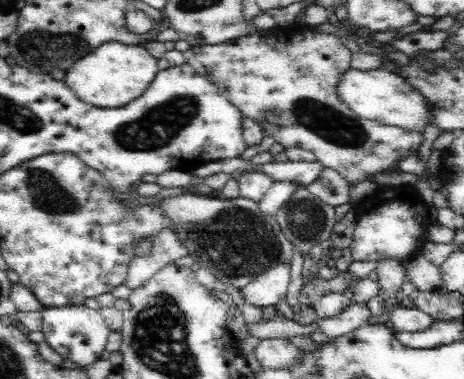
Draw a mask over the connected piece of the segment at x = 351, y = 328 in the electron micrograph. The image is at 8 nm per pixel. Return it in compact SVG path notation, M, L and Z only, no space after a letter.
M352 303L339 315L327 320L318 319L321 332L332 338L340 338L359 330L373 321L371 311L366 303Z

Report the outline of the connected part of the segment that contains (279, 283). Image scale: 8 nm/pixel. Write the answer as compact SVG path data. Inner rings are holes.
M279 263L268 272L253 279L240 291L247 305L263 309L276 305L287 296L289 282L290 263Z

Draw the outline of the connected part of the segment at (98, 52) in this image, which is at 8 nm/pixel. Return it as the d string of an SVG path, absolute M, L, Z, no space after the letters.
M118 41L103 42L85 54L78 61L74 61L65 70L65 85L72 94L86 105L98 108L118 108L133 101L152 82L159 71L157 59L142 45L128 45Z

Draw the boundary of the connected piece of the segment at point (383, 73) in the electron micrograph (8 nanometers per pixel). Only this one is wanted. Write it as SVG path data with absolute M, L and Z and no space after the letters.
M350 68L338 84L340 100L346 102L358 116L366 120L379 122L386 126L396 126L404 132L422 134L425 128L432 126L434 113L432 105L420 90L408 83L402 75L390 69L356 70Z

